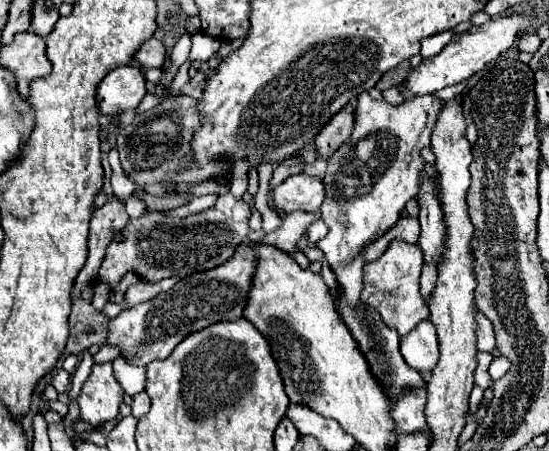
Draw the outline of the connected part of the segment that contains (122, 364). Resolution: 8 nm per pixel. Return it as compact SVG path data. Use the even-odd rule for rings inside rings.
M122 355L114 359L114 375L128 395L136 395L136 393L144 391L146 369L134 367L132 363L126 363L126 359L122 359Z

